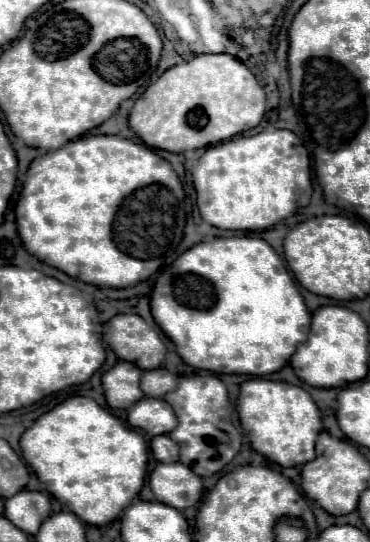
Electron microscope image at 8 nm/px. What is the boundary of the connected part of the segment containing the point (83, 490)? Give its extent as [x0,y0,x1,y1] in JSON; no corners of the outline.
[20,396,148,526]

